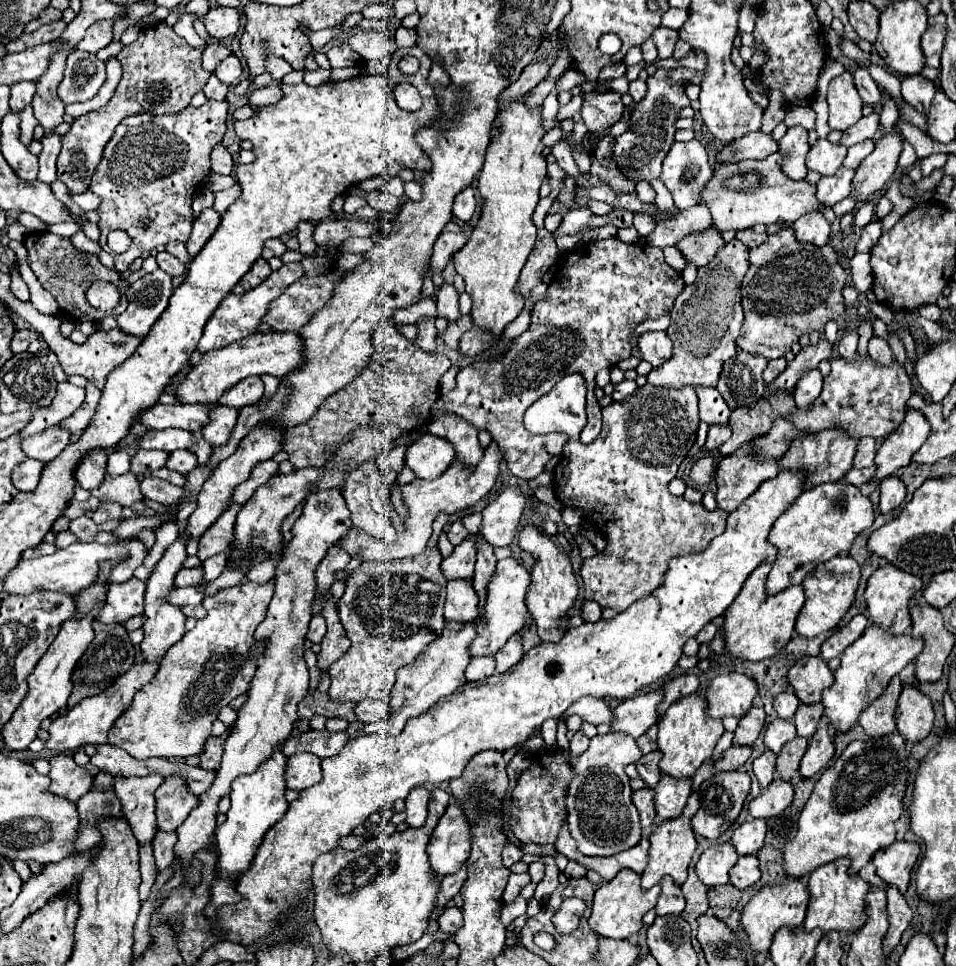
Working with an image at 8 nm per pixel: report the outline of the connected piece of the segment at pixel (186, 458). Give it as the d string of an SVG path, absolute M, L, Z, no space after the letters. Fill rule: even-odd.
M176 450L168 456L168 462L166 462L168 470L176 470L180 474L186 474L194 466L198 466L198 460L196 460L196 454L190 450Z

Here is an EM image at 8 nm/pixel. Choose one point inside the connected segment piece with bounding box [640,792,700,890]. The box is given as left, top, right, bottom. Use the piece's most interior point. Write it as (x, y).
(672, 844)

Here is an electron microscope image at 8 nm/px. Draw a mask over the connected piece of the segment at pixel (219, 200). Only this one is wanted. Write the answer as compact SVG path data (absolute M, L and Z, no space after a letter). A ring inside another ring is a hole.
M234 184L234 186L232 186L232 188L228 188L228 190L216 192L214 208L216 208L220 214L224 214L224 212L228 210L228 206L230 206L238 196L240 196L240 186L238 186L238 184Z

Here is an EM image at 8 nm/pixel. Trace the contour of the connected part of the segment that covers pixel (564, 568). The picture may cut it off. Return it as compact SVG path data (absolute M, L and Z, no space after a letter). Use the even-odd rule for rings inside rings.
M528 524L520 530L518 544L522 550L528 550L536 558L536 564L530 570L530 586L528 586L528 594L526 594L526 606L536 622L538 636L542 642L560 642L560 638L564 636L566 630L560 630L558 622L568 616L568 612L574 606L574 600L578 596L578 580L572 572L572 564L570 564L568 556L546 534L542 534L532 524Z

